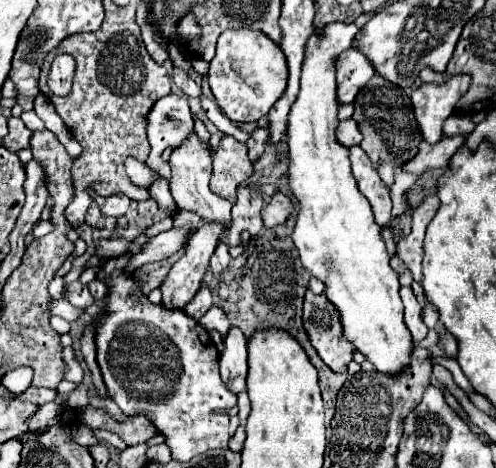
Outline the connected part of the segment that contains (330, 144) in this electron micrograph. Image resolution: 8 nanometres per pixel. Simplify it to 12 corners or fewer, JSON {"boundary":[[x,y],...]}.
{"boundary":[[306,42],[288,114],[292,240],[344,338],[398,376],[414,342],[398,274],[336,140],[336,60]]}

